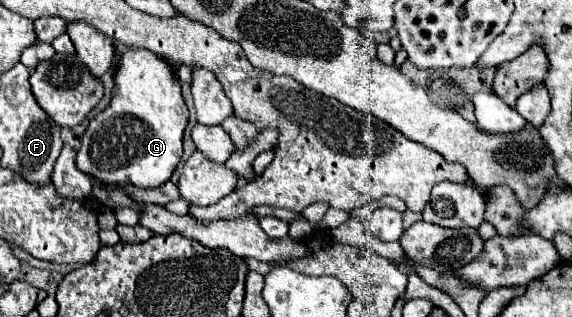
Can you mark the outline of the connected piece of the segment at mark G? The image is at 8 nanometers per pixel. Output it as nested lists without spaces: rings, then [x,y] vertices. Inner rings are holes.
[[[129,48],[125,54],[121,54],[117,62],[115,88],[113,88],[109,106],[89,122],[85,134],[81,136],[81,148],[75,160],[77,168],[109,184],[133,184],[137,188],[159,188],[171,178],[173,170],[181,160],[181,154],[183,154],[181,140],[183,140],[183,130],[187,126],[187,120],[189,120],[189,110],[183,102],[181,84],[175,78],[171,64],[149,50]]]

